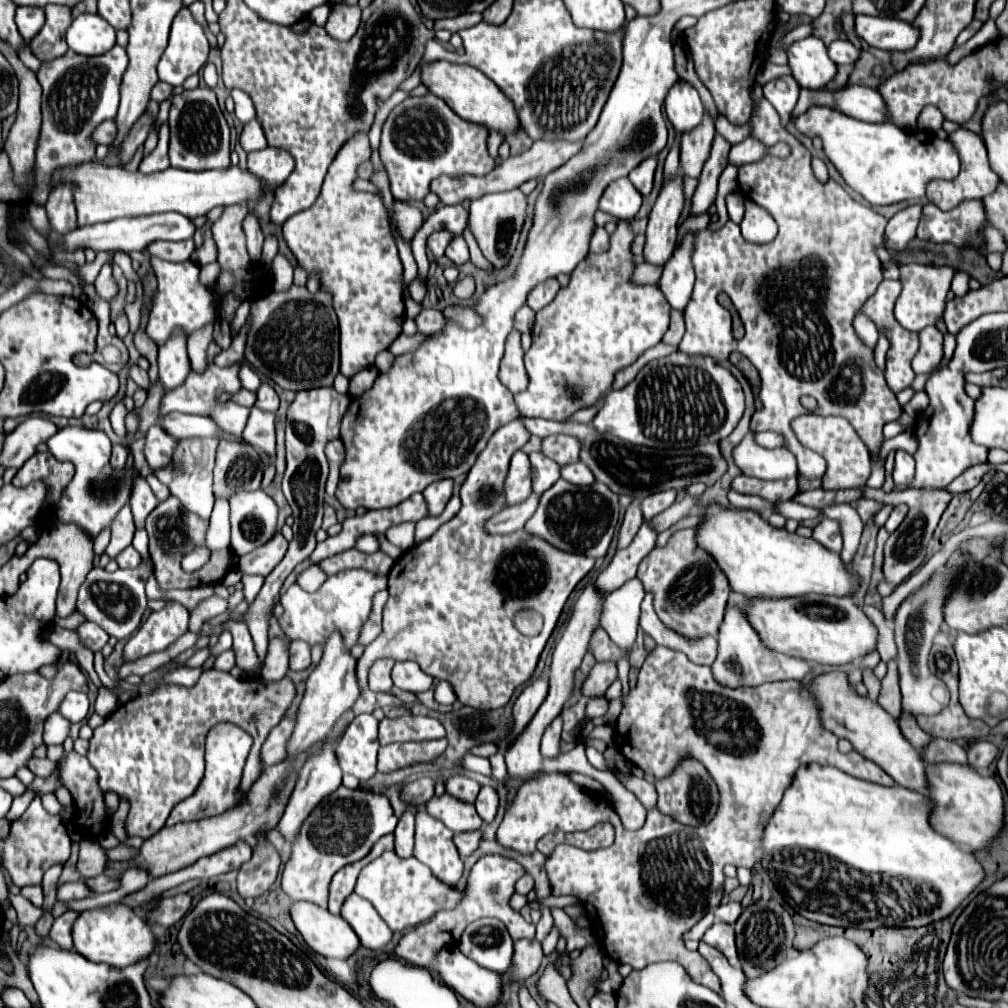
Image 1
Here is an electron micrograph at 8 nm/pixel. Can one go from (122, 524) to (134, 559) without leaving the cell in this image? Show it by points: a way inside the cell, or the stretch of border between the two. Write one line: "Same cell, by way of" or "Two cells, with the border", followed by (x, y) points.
Two cells, with the border (113, 559), (114, 557), (116, 557), (116, 555), (118, 555), (118, 553), (120, 553), (120, 551), (123, 551), (126, 547), (129, 547), (132, 544)

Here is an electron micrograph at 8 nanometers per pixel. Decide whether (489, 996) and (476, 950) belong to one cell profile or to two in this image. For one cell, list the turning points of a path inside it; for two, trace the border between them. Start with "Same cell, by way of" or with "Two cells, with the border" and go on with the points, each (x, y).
Two cells, with the border (457, 944), (458, 949), (466, 957), (480, 965), (480, 967), (485, 967), (490, 971), (501, 974)

